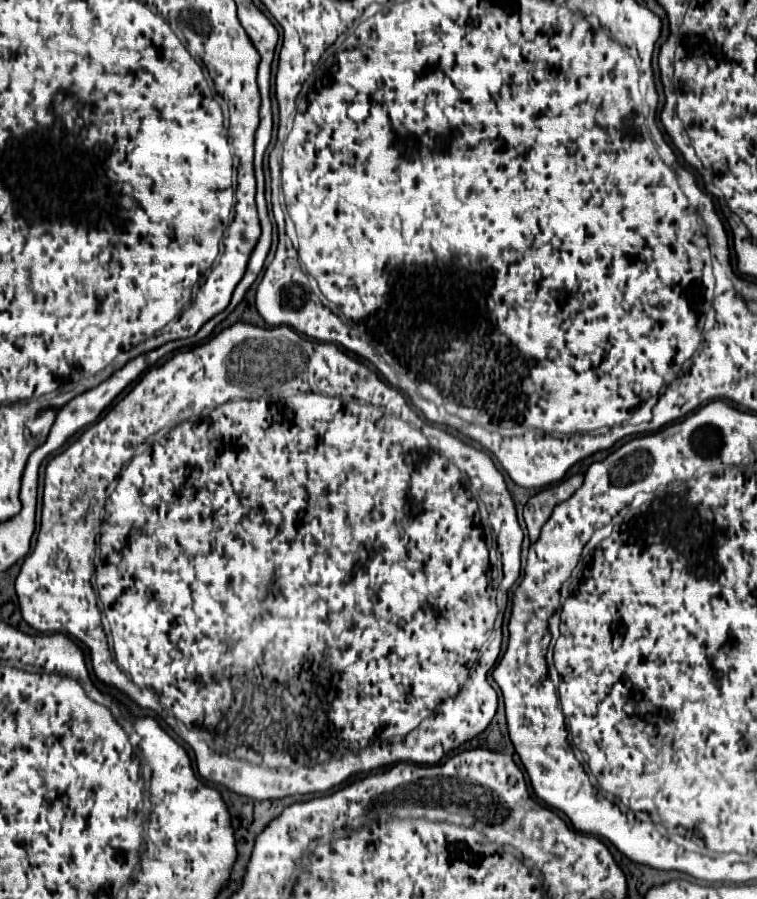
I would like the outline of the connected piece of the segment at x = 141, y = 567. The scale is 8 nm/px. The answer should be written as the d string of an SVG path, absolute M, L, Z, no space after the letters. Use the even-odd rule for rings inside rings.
M237 322L237 324L233 324L233 326L229 326L229 328L225 328L225 330L223 330L223 332L219 332L219 334L217 334L217 336L213 336L213 338L211 338L211 340L207 340L207 342L203 342L203 344L199 344L199 346L195 346L195 348L193 348L193 350L185 350L185 352L177 352L177 354L175 354L175 356L173 356L173 358L169 358L169 360L167 360L167 362L165 362L165 364L161 364L161 366L153 366L153 368L151 368L151 370L147 370L147 372L145 372L145 374L143 374L143 376L141 376L141 380L139 380L139 382L137 382L137 384L135 384L135 386L133 386L133 390L131 390L131 392L129 392L129 394L127 394L127 396L125 396L125 398L121 398L121 400L119 400L119 402L117 402L117 404L115 404L115 406L113 406L113 408L111 408L111 410L109 410L109 412L107 412L107 414L105 414L105 416L103 416L103 418L101 418L101 420L99 420L99 422L97 422L97 424L93 424L93 426L91 426L91 428L87 428L87 430L85 430L85 432L83 432L83 434L81 434L81 438L77 438L77 440L75 440L75 442L73 442L73 444L71 444L71 446L69 446L69 448L67 448L67 450L63 450L63 452L61 452L61 454L57 454L57 456L53 456L53 458L51 458L51 460L49 460L49 464L47 464L47 468L45 468L45 490L43 490L43 516L41 516L41 530L39 530L39 536L37 536L37 544L35 544L35 550L33 550L33 554L31 554L31 556L27 556L27 558L25 558L25 562L23 562L23 566L21 566L21 572L19 572L19 576L17 576L17 580L15 580L15 590L17 590L17 596L19 596L19 606L21 606L21 614L23 614L23 620L25 620L25 622L27 622L27 624L29 624L29 626L31 626L31 628L35 628L35 630L39 630L39 632L61 632L61 634L69 634L69 636L73 636L73 638L77 638L77 640L81 640L81 642L83 642L83 644L85 644L85 646L87 646L87 648L89 648L89 652L91 652L91 662L93 662L93 672L94 672L94 674L95 674L95 676L96 676L96 678L99 678L99 680L103 680L103 682L107 682L107 684L115 684L115 686L117 686L117 688L121 688L121 690L123 690L123 692L127 692L127 694L129 694L129 696L131 696L131 698L133 698L133 700L135 700L135 702L137 702L137 704L139 704L139 706L141 706L141 708L149 708L149 710L153 710L153 712L157 712L157 714L159 714L159 716L163 716L163 718L165 718L165 720L167 720L167 722L169 722L169 724L171 724L171 726L173 726L173 730L175 730L175 732L177 732L177 736L181 736L181 738L183 738L183 740L185 740L185 742L187 742L187 744L189 744L189 746L191 746L191 748L193 748L193 752L195 752L195 760L197 760L197 768L199 768L199 774L201 774L201 776L203 776L203 778L205 778L205 780L209 780L209 782L213 782L213 784L221 784L221 786L227 786L227 788L229 788L229 790L233 790L233 792L235 792L235 794L241 794L241 796L249 796L249 798L255 798L255 800L265 800L265 798L285 798L285 796L293 796L293 794L315 794L315 792L327 792L327 790L331 790L331 788L335 788L335 786L339 786L339 784L341 784L341 782L345 782L345 780L347 780L347 778L351 778L351 776L355 776L355 774L359 774L359 772L363 772L363 774L367 774L367 772L373 772L373 770L377 770L377 768L383 768L383 766L391 766L391 764L397 764L397 762L413 762L413 764L437 764L437 762L439 762L439 760L441 760L441 758L443 758L443 756L447 756L447 754L449 754L449 752L451 752L451 750L455 750L455 748L459 748L459 746L461 746L461 744L465 744L465 742L469 742L469 740L473 740L473 738L475 738L475 736L479 736L479 734L481 734L481 732L483 732L483 730L485 730L485 728L487 728L487 726L489 726L489 724L491 724L491 720L493 720L493 716L495 716L495 712L497 712L497 692L495 692L495 690L493 690L493 686L491 686L491 684L489 684L489 680L487 680L487 672L489 672L489 670L491 670L491 668L493 668L493 664L495 664L495 660L497 660L497 659L498 659L498 656L499 656L499 654L500 654L500 652L501 652L501 644L502 644L502 638L503 638L503 634L502 634L502 625L503 625L503 617L497 617L497 612L499 612L499 610L497 610L497 605L498 605L498 607L499 607L499 609L500 609L500 611L501 611L501 613L502 613L502 614L503 614L503 613L504 613L504 612L505 612L505 610L506 610L506 607L507 607L507 603L508 603L508 592L509 592L509 589L510 589L510 588L511 588L511 587L512 587L512 586L513 586L513 585L514 585L514 584L515 584L515 582L516 582L516 580L517 580L517 579L518 579L518 578L519 578L519 576L520 576L520 570L521 570L521 542L523 542L523 530L521 530L521 526L519 526L519 522L517 522L517 512L515 512L515 502L513 502L513 498L511 498L511 494L509 494L509 490L507 490L507 486L505 486L505 482L503 482L503 476L501 476L501 472L499 472L499 470L497 470L497 468L495 468L495 464L493 464L493 462L491 462L491 458L489 458L489 456L487 456L487 454L485 454L485 452L483 452L483 450L477 450L477 448L475 448L475 447L473 447L473 446L471 446L471 445L469 445L469 444L466 444L466 443L464 443L464 442L463 442L463 441L461 441L461 440L459 440L459 438L457 438L457 437L456 437L456 436L454 436L454 435L452 435L452 434L450 434L450 433L447 433L447 432L446 432L446 431L444 431L444 430L439 430L439 428L431 428L431 426L429 426L429 424L427 424L427 422L423 422L423 420L421 420L421 418L419 418L419 416L417 416L417 412L415 412L415 410L411 410L411 408L409 408L409 404L407 404L407 400L405 400L405 396L403 396L403 394L401 394L401 392L399 392L399 390L397 390L397 388L395 388L395 387L393 387L393 386L390 386L390 385L389 385L389 384L385 384L385 382L384 382L384 381L383 381L383 380L381 380L381 378L379 378L379 376L377 376L377 374L375 374L375 372L373 372L373 370L371 370L371 368L367 368L367 366L365 366L365 364L361 364L361 362L357 362L357 360L355 360L355 358L353 358L353 356L349 356L349 354L347 354L347 352L343 352L343 350L339 350L339 348L337 348L337 346L333 346L333 344L325 344L325 342L317 342L317 340L307 340L307 338L303 338L303 336L299 336L299 334L297 334L297 332L295 332L295 330L291 330L291 328L287 328L287 326L275 326L275 328L261 328L261 326L253 326L253 324L245 324L245 322ZM165 428L169 428L169 430L170 430L170 432L169 432L169 433L168 433L168 434L167 434L167 432L161 432L161 430L165 430ZM115 478L117 478L117 486L115 486L115 490L113 490L113 492L111 492L111 496L107 496L107 498L105 498L105 490L107 490L107 486L109 486L109 484L111 484L111 480L115 480ZM99 528L101 528L101 538L99 538L99 542L101 542L101 560L99 560L99 564L97 564L97 566L93 566L93 556L95 556L95 540L97 540L97 536L98 536L98 535L99 535L99 533L100 533L100 529L99 529ZM493 536L495 536L495 540L497 540L497 550L499 550L499 552L501 552L501 566L503 566L503 576L501 576L501 582L499 582L499 570L497 570L497 566L495 566L495 564L491 564L491 556L489 556L489 552L491 552L491 550L489 550L489 548L491 548L491 546L493 546ZM93 574L95 574L95 584L97 584L97 592L99 592L99 600L101 600L101 602L103 602L103 610L105 610L105 612L107 612L107 620L109 620L109 624L111 624L111 634L113 634L113 636L111 636L111 638L113 638L113 650L115 650L115 660L114 660L114 659L113 659L113 657L112 657L112 655L111 655L111 654L110 654L110 653L109 653L109 652L107 652L107 638L106 638L106 636L107 636L107 634L106 634L106 633L105 633L105 630L103 630L103 628L101 628L101 620L99 620L99 616L101 616L101 612L99 612L99 608L97 608L97 602L95 602L95 590L93 590L93 584L91 584L91 578L93 578Z

